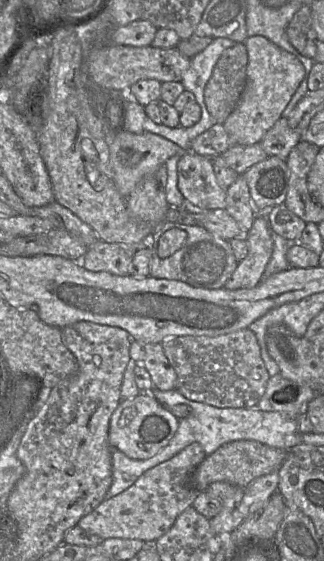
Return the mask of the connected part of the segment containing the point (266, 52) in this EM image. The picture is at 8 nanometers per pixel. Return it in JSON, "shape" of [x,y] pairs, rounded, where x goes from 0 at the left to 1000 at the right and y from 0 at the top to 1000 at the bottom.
{"shape":[[[806,62],[762,66],[762,141],[753,162],[688,225],[719,258],[802,255],[821,235],[870,209],[873,198],[938,137],[923,105]]]}

